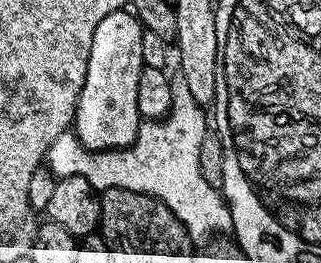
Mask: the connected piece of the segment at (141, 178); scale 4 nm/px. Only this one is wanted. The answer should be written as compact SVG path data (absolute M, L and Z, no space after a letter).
M179 90L174 93L171 110L162 122L140 123L139 133L130 148L123 151L90 153L76 138L74 131L68 130L59 134L56 141L50 144L45 162L54 177L60 179L73 176L83 177L97 192L105 189L125 189L156 196L181 221L183 229L192 241L207 240L214 232L230 233L232 231L231 209L228 208L222 191L209 186L209 182L205 182L205 176L201 174L199 147L205 131L203 112L204 109L196 104L195 99L186 90Z

